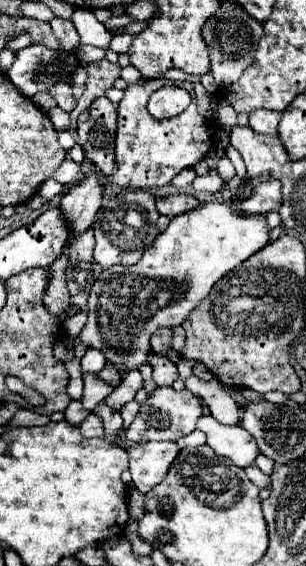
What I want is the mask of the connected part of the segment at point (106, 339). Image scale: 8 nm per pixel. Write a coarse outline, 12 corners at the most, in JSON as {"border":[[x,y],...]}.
{"border":[[225,202],[175,216],[91,288],[79,338],[147,364],[223,274],[267,242]]}

